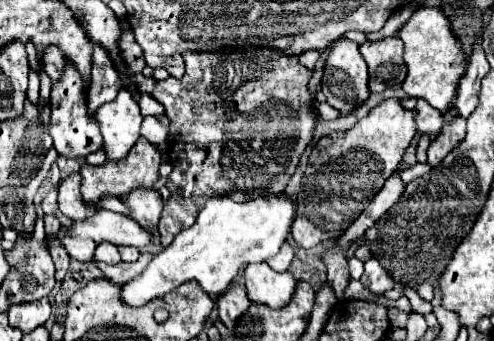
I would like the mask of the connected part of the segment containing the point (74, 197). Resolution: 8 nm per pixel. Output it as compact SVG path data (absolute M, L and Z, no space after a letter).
M72 173L72 175L68 175L64 181L60 181L60 187L58 187L58 205L60 205L60 211L62 211L66 217L74 219L74 221L92 217L92 215L96 213L94 207L88 207L88 205L82 201L80 185L82 185L80 173Z

